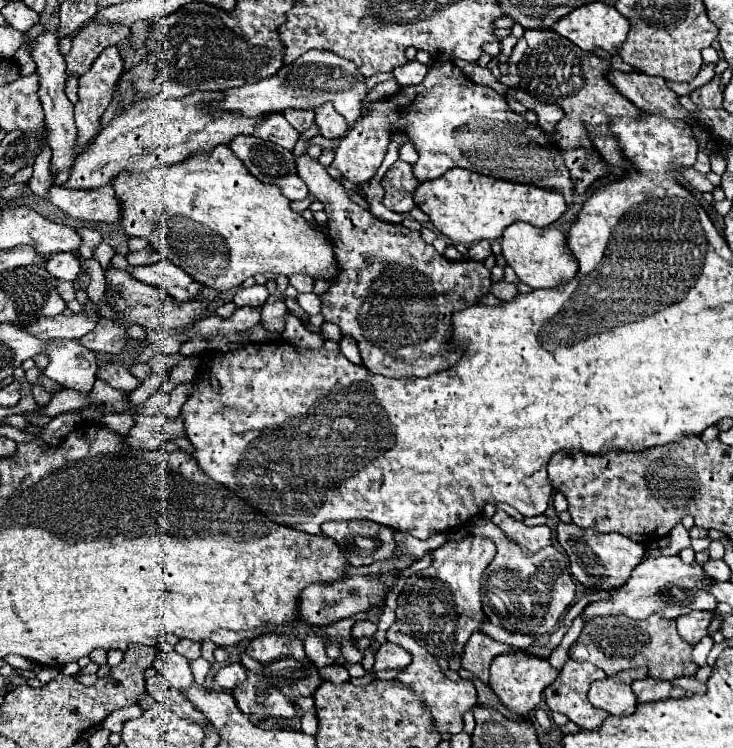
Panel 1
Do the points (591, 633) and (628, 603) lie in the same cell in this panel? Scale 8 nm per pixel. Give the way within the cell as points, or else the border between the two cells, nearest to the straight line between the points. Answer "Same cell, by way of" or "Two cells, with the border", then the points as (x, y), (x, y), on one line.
Two cells, with the border (585, 623), (600, 616), (617, 615), (624, 615), (632, 620), (645, 620), (652, 616), (652, 614), (657, 613), (669, 619), (675, 619)

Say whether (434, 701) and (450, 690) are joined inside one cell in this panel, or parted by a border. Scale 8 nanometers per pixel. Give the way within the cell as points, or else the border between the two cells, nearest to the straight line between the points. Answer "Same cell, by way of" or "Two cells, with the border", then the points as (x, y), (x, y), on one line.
Same cell, by way of (442, 698)

